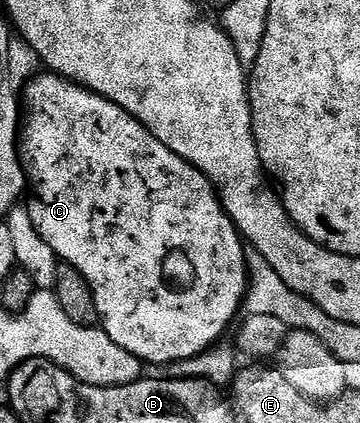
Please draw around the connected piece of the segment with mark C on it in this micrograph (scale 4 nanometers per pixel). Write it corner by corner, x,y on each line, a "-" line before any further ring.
39,74
35,79
27,81
25,91
27,93
23,92
21,96
21,104
25,109
25,119
21,124
21,161
30,184
30,195
35,195
29,201
33,226
37,226
37,234
41,234
41,238
45,238
49,246
53,246
60,261
76,268
85,278
85,282
89,282
103,331
109,334
109,338
113,338
113,342
117,342
117,346
129,350
129,354
133,354
147,366
191,360
218,345
222,341
219,339
226,334
227,327
236,323
247,295
248,249
234,222
228,218
219,194
209,178
205,178
201,170
185,162
185,158
173,154
173,150
169,150
165,142
157,142
157,138
149,134
149,130
145,130
145,126
141,126
141,122
137,122
137,118
133,118
121,106
101,98
80,84
74,84
72,80
54,74

